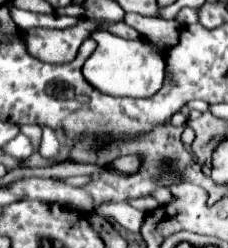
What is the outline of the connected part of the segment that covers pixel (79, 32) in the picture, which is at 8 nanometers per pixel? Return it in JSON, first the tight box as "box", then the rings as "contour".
{"box":[23,18,98,64],"contour":[[[80,18],[75,28],[65,30],[49,30],[49,28],[31,28],[23,32],[29,54],[37,56],[41,62],[63,64],[71,62],[77,56],[77,50],[89,34],[98,29],[96,22],[89,22],[87,18]]]}

